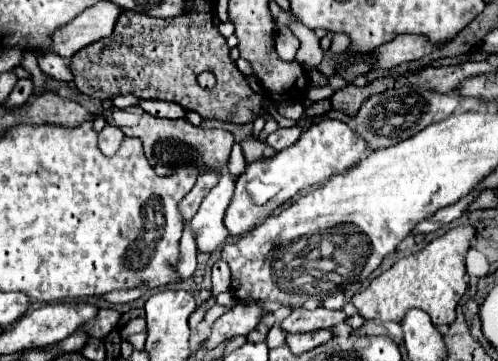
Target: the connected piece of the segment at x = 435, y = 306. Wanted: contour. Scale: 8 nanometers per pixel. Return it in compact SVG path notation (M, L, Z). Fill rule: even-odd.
M458 225L446 231L442 237L430 241L422 251L398 259L380 277L372 279L362 293L352 297L352 303L356 305L358 313L364 319L378 319L384 323L400 321L410 307L420 307L432 317L434 325L450 325L456 319L456 305L468 289L468 283L464 281L464 259L474 235L476 229L472 225Z

